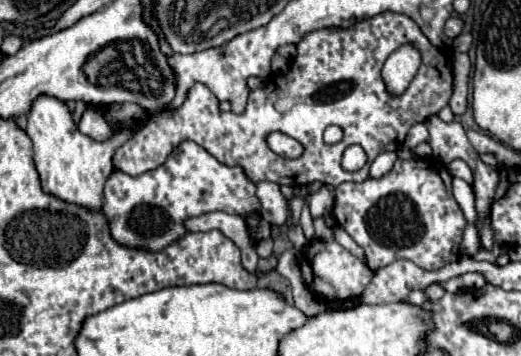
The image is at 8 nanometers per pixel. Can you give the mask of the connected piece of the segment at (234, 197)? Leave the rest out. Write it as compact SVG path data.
M189 140L179 144L163 166L141 176L113 172L105 182L103 212L113 240L127 248L161 252L187 234L185 220L217 210L245 218L245 222L249 222L249 238L257 244L255 232L261 220L257 186L247 180L239 166L221 164L213 154Z

